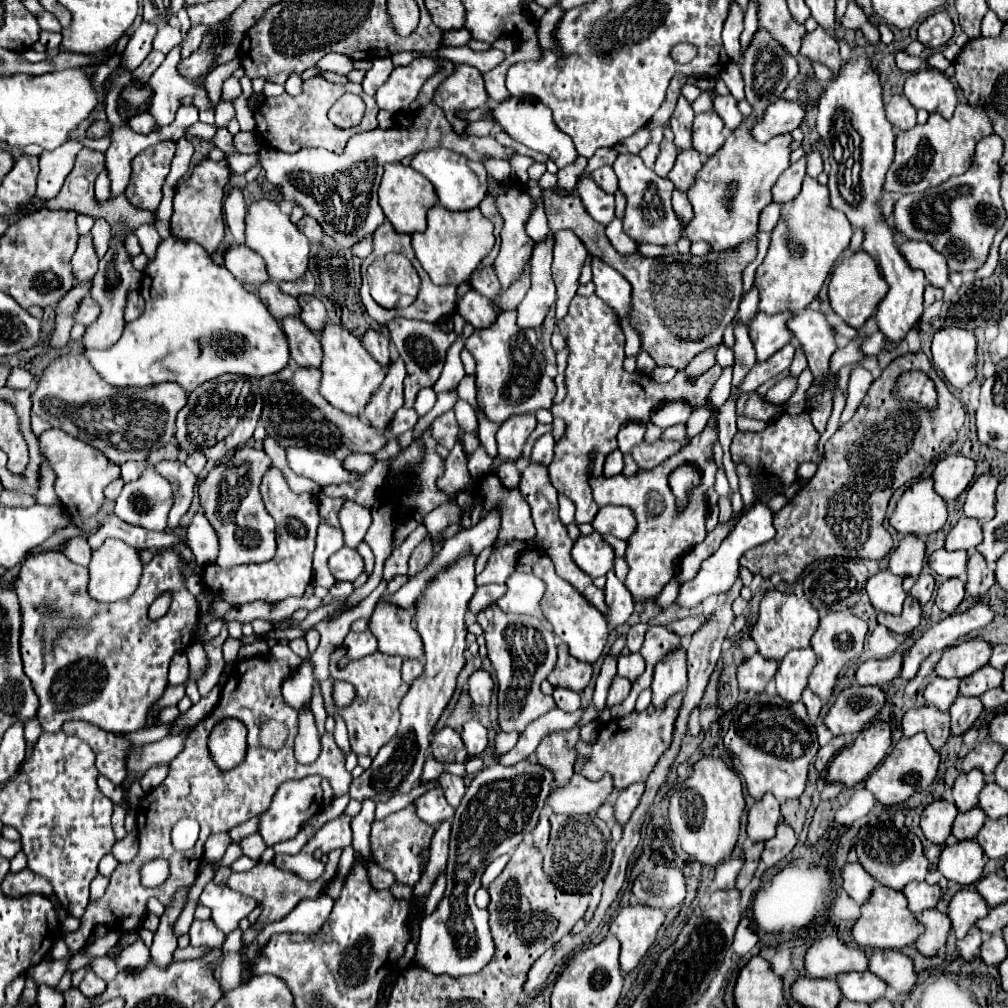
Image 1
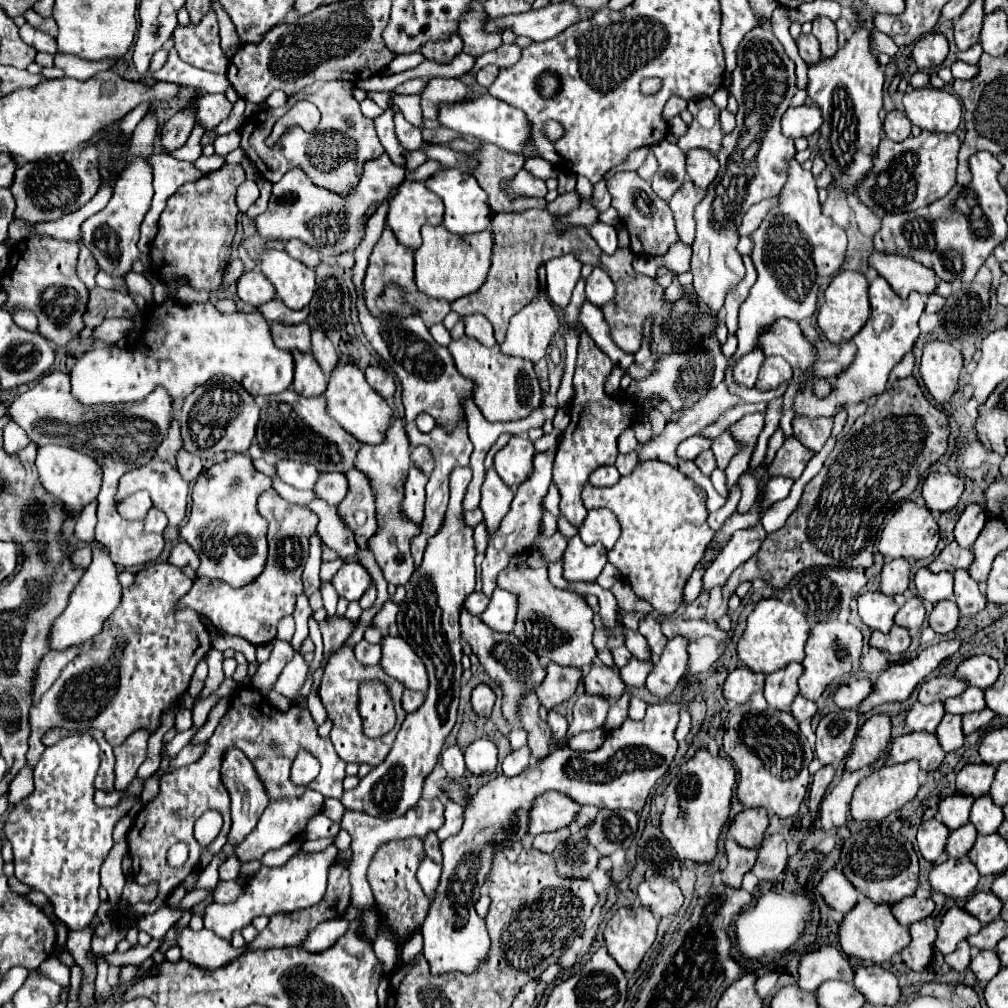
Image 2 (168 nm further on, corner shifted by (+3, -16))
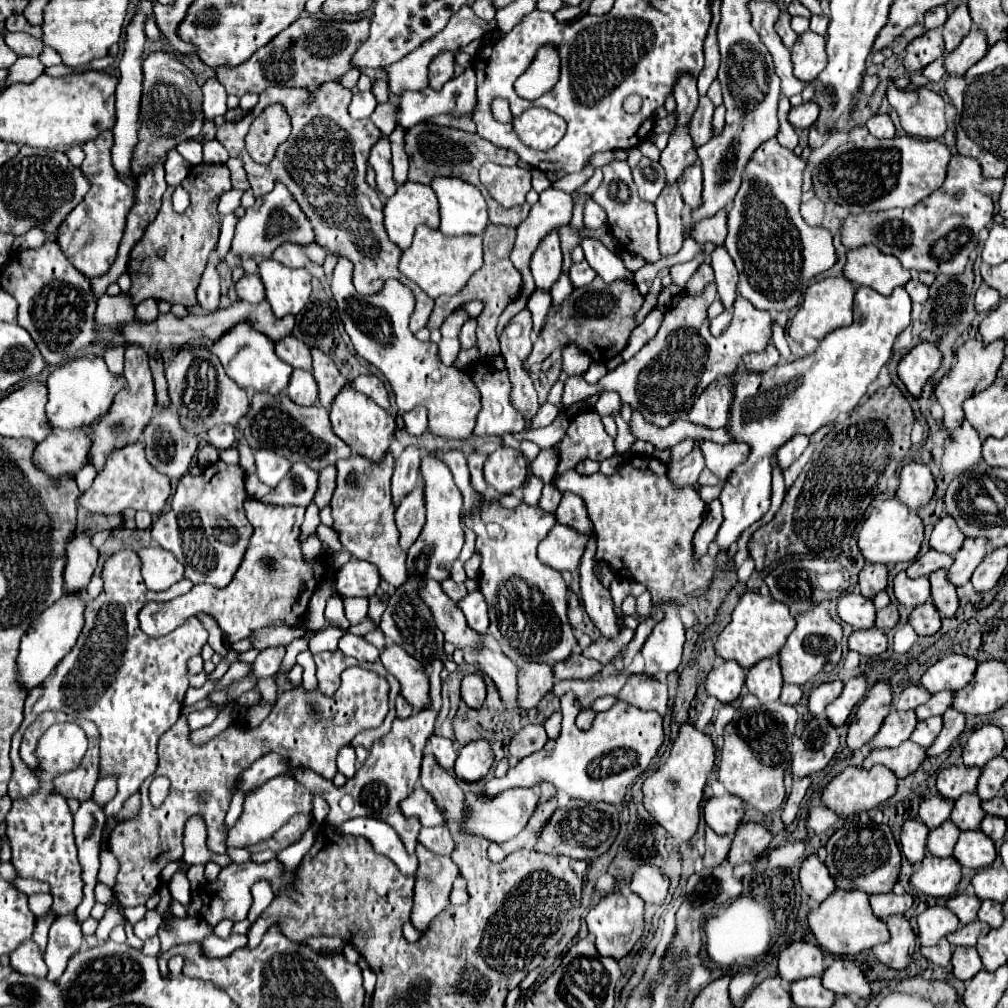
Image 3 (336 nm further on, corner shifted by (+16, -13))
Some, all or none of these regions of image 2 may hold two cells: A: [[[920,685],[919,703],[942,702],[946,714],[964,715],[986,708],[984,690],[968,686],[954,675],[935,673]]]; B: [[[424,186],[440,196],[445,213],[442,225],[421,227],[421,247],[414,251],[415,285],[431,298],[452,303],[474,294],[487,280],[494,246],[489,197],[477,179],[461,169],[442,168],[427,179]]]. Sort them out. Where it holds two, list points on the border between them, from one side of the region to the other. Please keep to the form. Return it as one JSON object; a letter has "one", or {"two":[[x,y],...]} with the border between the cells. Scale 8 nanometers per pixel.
{"A":{"two":[[968,687],[953,697],[945,699],[943,702]]},"B":{"two":[[441,225],[457,234],[474,233],[489,229]]}}

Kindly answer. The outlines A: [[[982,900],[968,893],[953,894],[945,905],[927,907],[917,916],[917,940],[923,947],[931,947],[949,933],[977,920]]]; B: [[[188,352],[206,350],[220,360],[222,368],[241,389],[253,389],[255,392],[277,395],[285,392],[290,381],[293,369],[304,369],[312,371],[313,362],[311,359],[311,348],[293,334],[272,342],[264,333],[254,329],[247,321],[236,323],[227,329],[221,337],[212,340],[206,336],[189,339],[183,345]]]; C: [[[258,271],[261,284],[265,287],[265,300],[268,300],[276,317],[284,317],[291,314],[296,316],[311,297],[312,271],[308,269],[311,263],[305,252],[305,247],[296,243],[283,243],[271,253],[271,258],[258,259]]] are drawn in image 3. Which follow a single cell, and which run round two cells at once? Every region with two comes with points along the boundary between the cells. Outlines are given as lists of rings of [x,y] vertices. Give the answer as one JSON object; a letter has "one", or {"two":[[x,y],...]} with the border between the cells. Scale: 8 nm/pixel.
{"A":{"two":[[945,906],[957,916],[961,925]]},"B":{"two":[[274,342],[273,349],[275,354],[293,368]]},"C":{"two":[[271,258],[275,258],[292,268],[307,268]]}}

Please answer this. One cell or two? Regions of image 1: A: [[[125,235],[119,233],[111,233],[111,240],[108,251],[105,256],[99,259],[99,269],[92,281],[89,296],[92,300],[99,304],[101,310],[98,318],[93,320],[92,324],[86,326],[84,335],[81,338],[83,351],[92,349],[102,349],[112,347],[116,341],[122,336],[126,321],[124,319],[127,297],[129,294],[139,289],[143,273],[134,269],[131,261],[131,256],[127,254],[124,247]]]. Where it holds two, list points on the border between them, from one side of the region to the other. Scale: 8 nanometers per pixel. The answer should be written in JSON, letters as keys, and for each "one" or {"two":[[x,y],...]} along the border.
{"A":"one"}

